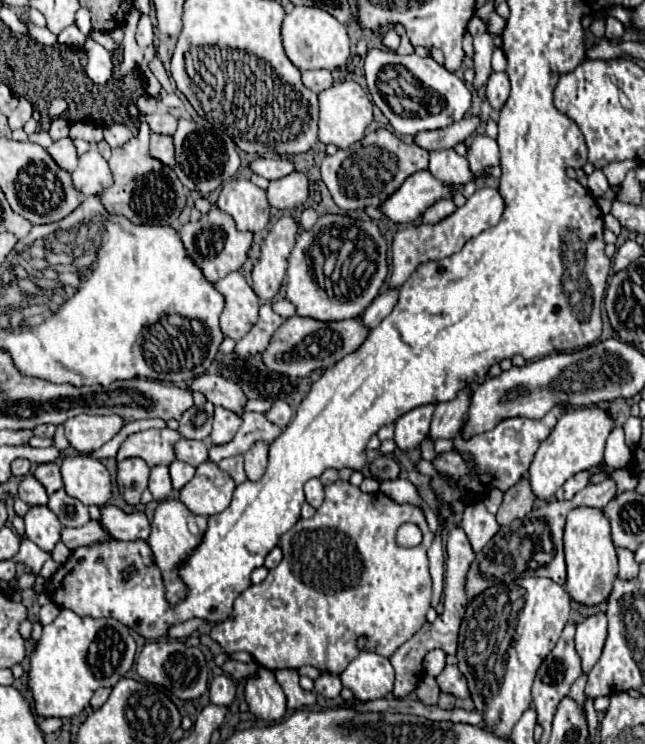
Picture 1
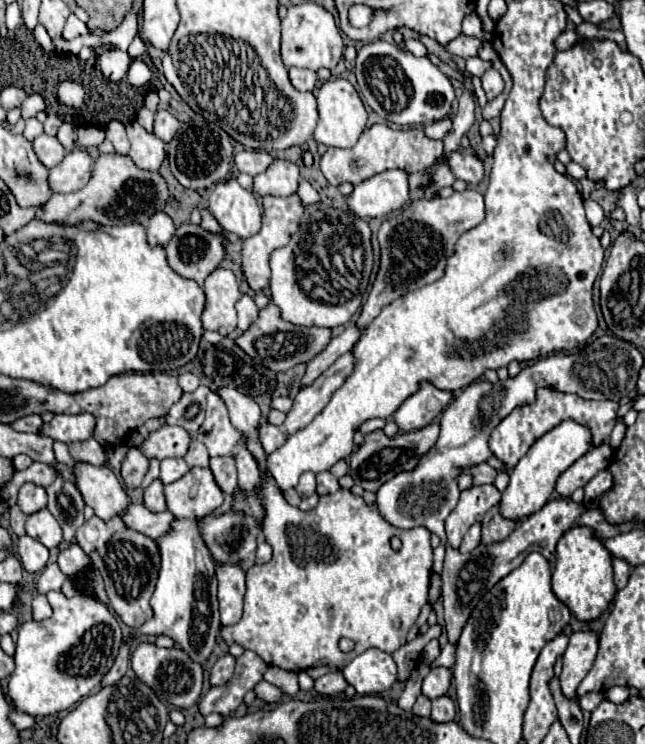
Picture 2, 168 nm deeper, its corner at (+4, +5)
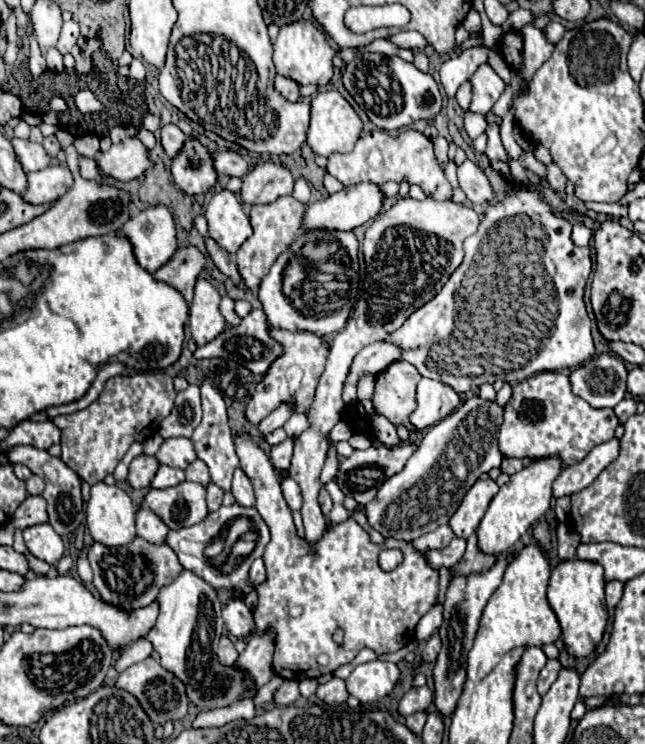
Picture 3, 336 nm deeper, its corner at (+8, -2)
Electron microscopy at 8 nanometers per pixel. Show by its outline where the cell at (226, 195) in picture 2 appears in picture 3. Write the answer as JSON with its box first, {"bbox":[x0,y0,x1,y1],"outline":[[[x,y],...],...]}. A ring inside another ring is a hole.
{"bbox":[205,190,253,254],"outline":[[[219,190],[207,204],[205,218],[209,222],[209,236],[219,242],[229,254],[237,252],[239,246],[253,234],[249,216],[245,214],[237,196],[229,190]]]}

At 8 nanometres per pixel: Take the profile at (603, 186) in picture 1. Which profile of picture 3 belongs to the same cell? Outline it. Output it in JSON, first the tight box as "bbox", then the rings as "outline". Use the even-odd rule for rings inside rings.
{"bbox":[547,164,567,190],"outline":[[[549,164],[549,166],[547,166],[547,180],[549,180],[549,184],[551,184],[555,190],[563,190],[567,178],[565,178],[565,174],[559,170],[557,164]]]}

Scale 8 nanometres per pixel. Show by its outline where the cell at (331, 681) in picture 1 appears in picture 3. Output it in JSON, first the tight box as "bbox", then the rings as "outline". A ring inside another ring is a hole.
{"bbox":[317,678,347,704],"outline":[[[331,678],[325,684],[319,684],[317,688],[317,698],[323,700],[325,704],[343,704],[347,700],[347,688],[341,678]]]}

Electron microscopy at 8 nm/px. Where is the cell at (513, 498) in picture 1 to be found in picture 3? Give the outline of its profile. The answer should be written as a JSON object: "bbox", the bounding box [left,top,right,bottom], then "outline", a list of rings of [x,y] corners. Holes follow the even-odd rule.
{"bbox":[451,534,497,576],"outline":[[[473,534],[469,540],[467,540],[467,552],[463,556],[463,560],[453,566],[451,570],[467,576],[467,574],[473,574],[473,572],[485,572],[487,568],[491,568],[495,564],[497,556],[495,554],[485,554],[479,550],[479,544],[477,544],[477,534]]]}

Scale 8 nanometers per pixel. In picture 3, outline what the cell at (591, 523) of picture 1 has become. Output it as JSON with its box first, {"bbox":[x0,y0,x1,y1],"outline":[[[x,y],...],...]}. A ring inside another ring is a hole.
{"bbox":[547,560,607,656],"outline":[[[561,560],[551,570],[551,580],[547,588],[547,598],[557,614],[557,620],[563,630],[563,640],[573,656],[589,656],[595,646],[601,642],[605,624],[607,624],[607,608],[605,608],[605,576],[603,566],[591,560]]]}

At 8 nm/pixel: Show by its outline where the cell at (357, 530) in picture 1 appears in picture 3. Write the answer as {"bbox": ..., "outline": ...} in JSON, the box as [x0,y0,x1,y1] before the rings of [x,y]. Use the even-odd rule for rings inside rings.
{"bbox":[235,432,439,680],"outline":[[[247,432],[235,434],[235,450],[241,460],[241,470],[247,472],[255,488],[255,508],[271,532],[263,554],[267,578],[255,586],[259,600],[251,610],[253,630],[249,636],[273,634],[273,672],[289,680],[319,678],[353,662],[363,648],[387,654],[409,644],[415,638],[419,618],[435,604],[439,594],[439,574],[427,564],[425,554],[413,544],[393,538],[387,538],[383,544],[373,544],[369,534],[353,518],[327,526],[321,540],[309,544],[297,536],[293,516],[283,500],[281,484],[269,456]],[[383,548],[399,548],[405,556],[393,572],[383,572],[377,564]],[[337,628],[345,634],[341,648],[333,642]],[[319,656],[327,656],[327,662],[319,664]]]}

